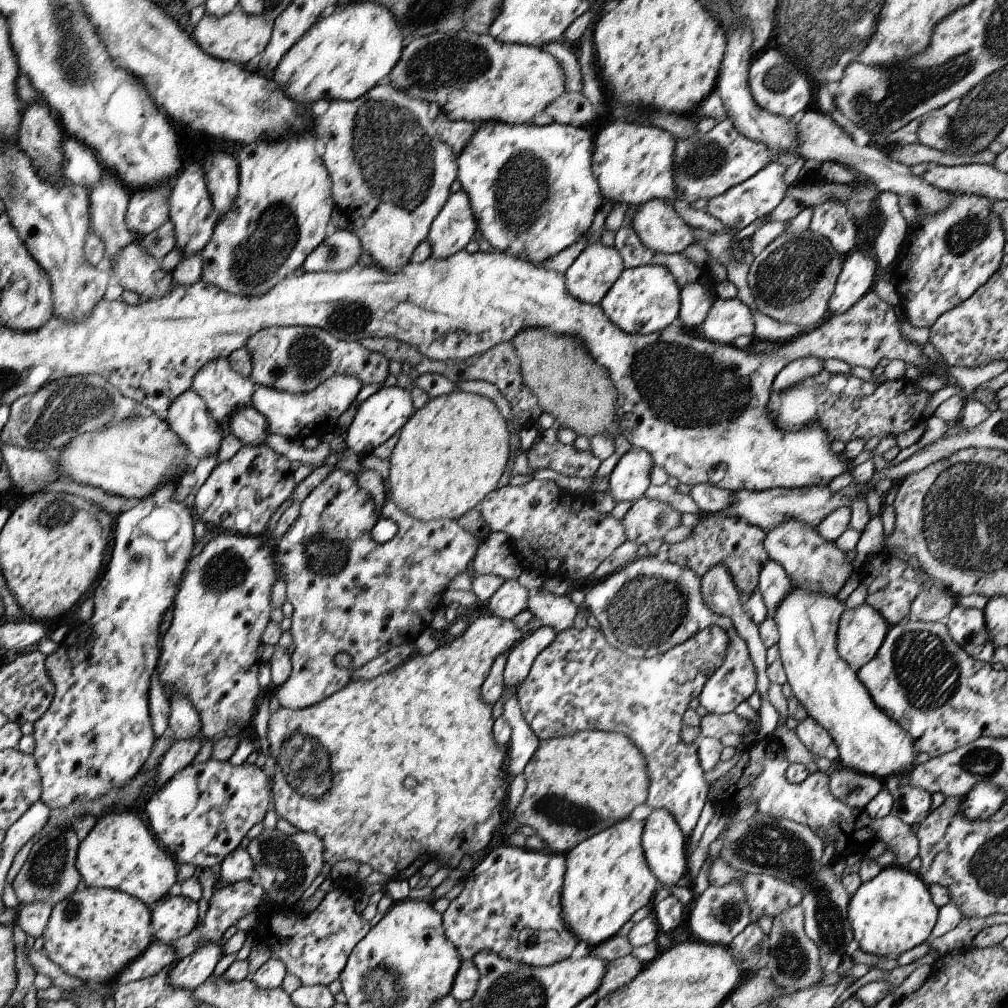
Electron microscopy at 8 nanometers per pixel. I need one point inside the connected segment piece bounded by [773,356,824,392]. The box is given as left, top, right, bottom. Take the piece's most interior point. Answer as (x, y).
(803, 368)

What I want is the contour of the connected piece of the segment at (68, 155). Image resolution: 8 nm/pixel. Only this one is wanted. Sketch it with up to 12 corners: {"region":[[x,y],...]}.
{"region":[[64,140],[64,174],[90,190],[104,166],[82,141]]}

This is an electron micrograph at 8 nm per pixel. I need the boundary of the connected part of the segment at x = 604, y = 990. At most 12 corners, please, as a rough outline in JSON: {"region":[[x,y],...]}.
{"region":[[631,953],[608,964],[601,999],[629,985],[645,966]]}

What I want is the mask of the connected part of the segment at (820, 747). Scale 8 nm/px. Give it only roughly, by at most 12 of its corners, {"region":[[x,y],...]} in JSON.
{"region":[[812,717],[795,733],[813,754],[837,762],[839,750],[829,732]]}

